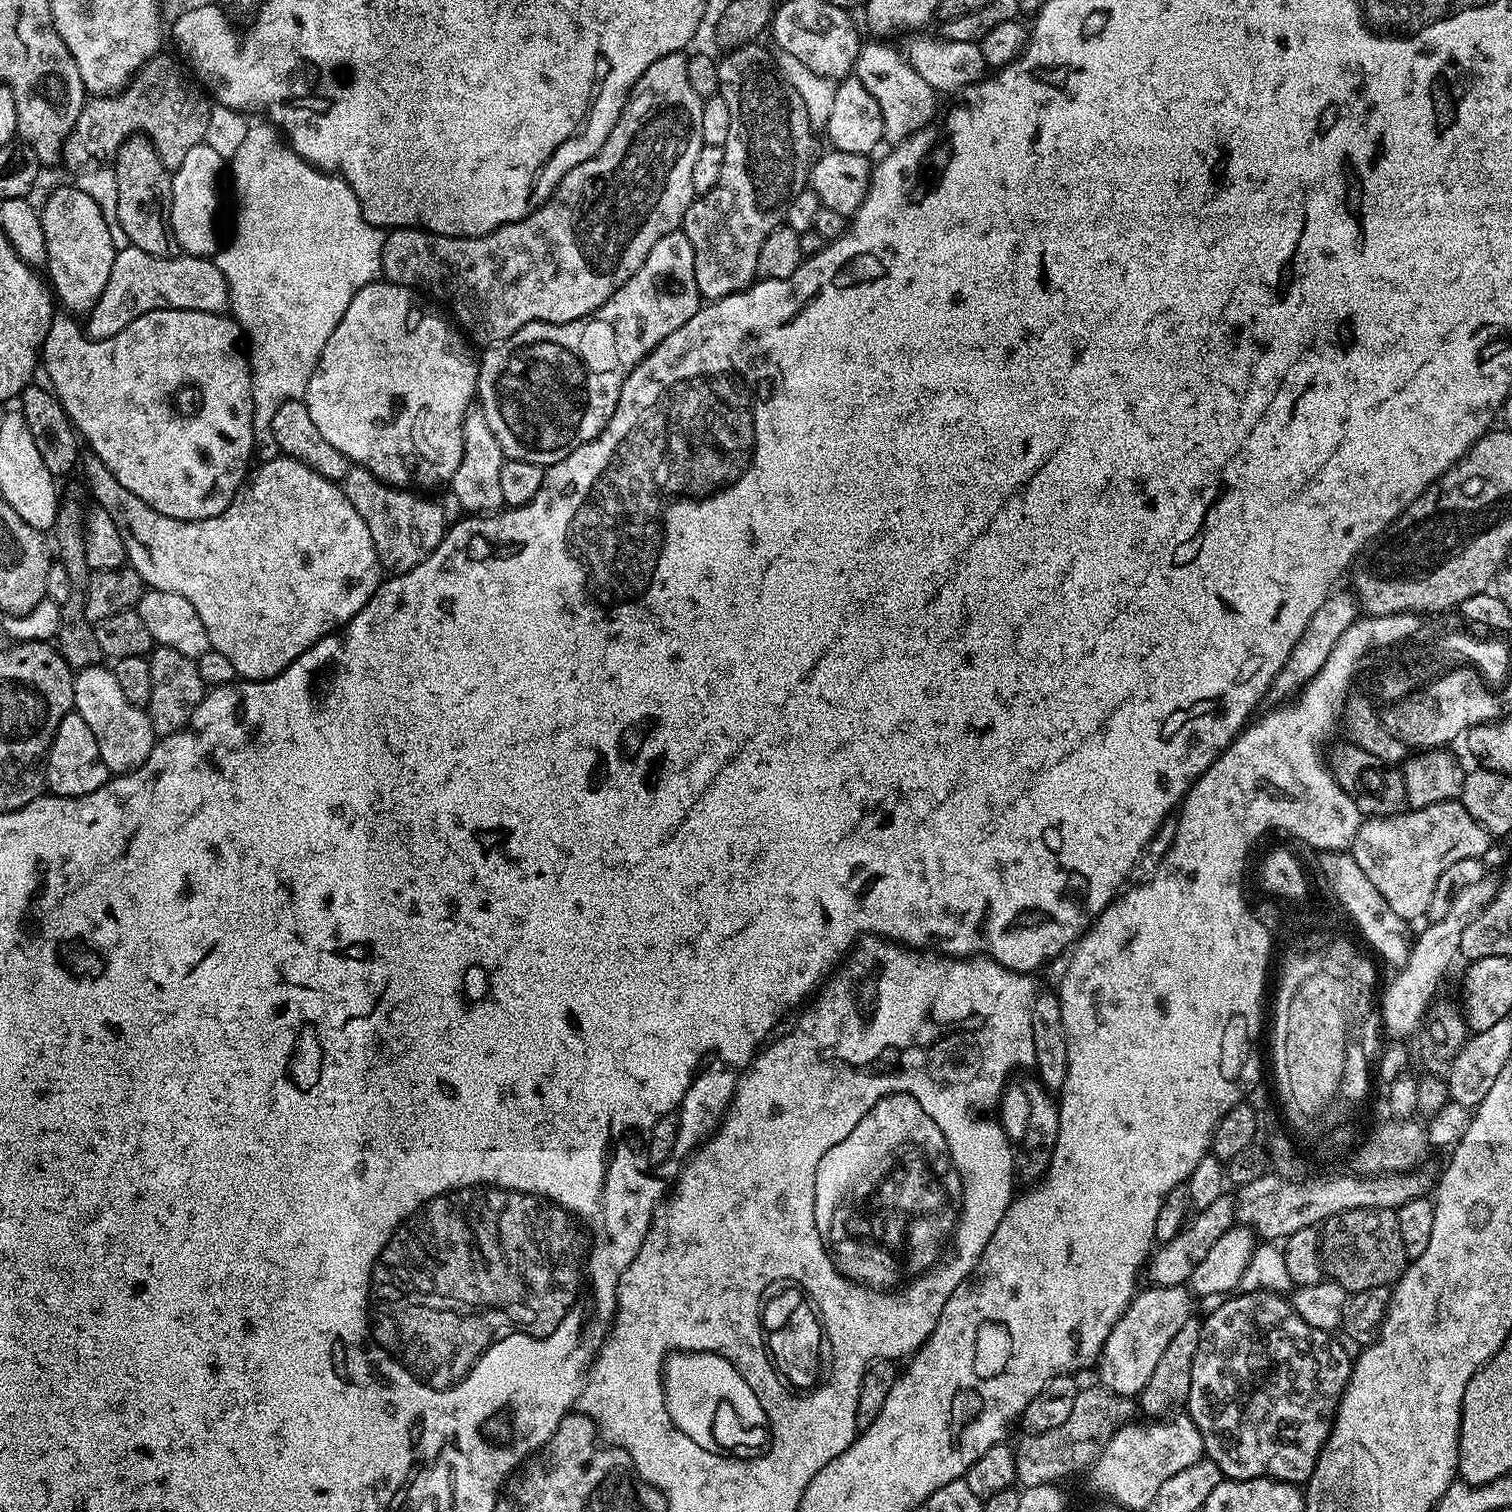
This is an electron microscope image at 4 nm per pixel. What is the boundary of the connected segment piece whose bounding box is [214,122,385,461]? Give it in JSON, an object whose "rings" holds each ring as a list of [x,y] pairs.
{"rings":[[[267,122],[261,124],[253,123],[246,130],[246,138],[242,141],[242,147],[238,149],[238,154],[234,154],[234,158],[230,161],[230,176],[232,172],[232,188],[236,191],[236,225],[232,228],[232,237],[227,237],[226,243],[221,247],[220,251],[216,253],[214,259],[218,270],[222,270],[222,278],[228,287],[228,303],[230,305],[231,315],[234,317],[237,324],[240,325],[240,331],[246,337],[246,355],[248,357],[248,366],[252,370],[252,425],[254,426],[254,452],[261,461],[272,460],[278,455],[278,449],[272,443],[272,423],[274,422],[274,414],[278,410],[278,406],[282,406],[282,402],[287,400],[303,400],[306,394],[306,386],[310,382],[310,374],[314,370],[314,366],[318,362],[318,358],[322,354],[322,350],[326,346],[326,342],[330,338],[330,334],[334,334],[334,326],[338,326],[338,322],[342,322],[342,314],[346,314],[346,306],[350,306],[350,302],[354,298],[354,294],[358,294],[358,290],[362,290],[362,286],[373,283],[381,275],[380,267],[382,266],[382,246],[384,245],[385,233],[381,229],[376,228],[370,222],[366,222],[362,206],[358,202],[358,198],[354,194],[354,190],[348,183],[345,182],[344,177],[339,174],[329,174],[322,168],[315,168],[310,162],[306,162],[299,154],[292,149],[292,145],[288,143],[287,139],[273,125]]]}

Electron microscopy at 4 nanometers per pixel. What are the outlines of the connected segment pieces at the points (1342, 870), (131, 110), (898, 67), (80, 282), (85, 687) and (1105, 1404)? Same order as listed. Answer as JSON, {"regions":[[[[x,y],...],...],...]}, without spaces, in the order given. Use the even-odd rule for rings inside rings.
{"regions":[[[[1351,851],[1341,857],[1324,857],[1324,871],[1328,873],[1328,879],[1332,881],[1332,887],[1339,892],[1340,898],[1348,905],[1348,910],[1356,916],[1360,922],[1359,930],[1363,936],[1363,943],[1372,947],[1384,960],[1389,960],[1395,966],[1401,966],[1407,962],[1410,949],[1410,936],[1408,938],[1409,921],[1403,920],[1394,910],[1390,910],[1390,902],[1378,894],[1378,886],[1366,878],[1366,870],[1358,866],[1358,862],[1352,857]]],[[[157,54],[150,57],[139,68],[136,75],[129,80],[126,87],[120,89],[115,95],[92,96],[85,99],[82,112],[78,114],[78,120],[74,122],[74,130],[64,143],[63,163],[68,163],[70,167],[76,168],[75,170],[84,170],[97,162],[111,161],[119,152],[120,146],[125,144],[131,136],[143,134],[148,137],[164,165],[169,170],[174,170],[178,166],[182,166],[182,162],[186,159],[186,153],[193,146],[204,143],[210,107],[209,97],[191,79],[188,81],[184,77],[185,69],[183,67],[180,69],[170,57],[164,55]]],[[[888,42],[872,43],[876,44],[861,43],[854,76],[862,82],[862,86],[866,86],[866,90],[870,90],[870,94],[874,94],[874,102],[878,102],[882,110],[884,140],[890,142],[889,145],[895,146],[937,119],[938,93],[930,86],[930,82],[926,82],[926,78],[922,78],[922,74],[918,74],[918,70],[910,67],[901,53],[899,56],[888,45]]],[[[78,186],[72,188],[56,188],[39,209],[42,222],[42,234],[46,234],[46,276],[54,289],[57,301],[65,304],[72,314],[91,312],[93,306],[102,298],[102,290],[106,290],[106,282],[110,282],[110,270],[114,270],[114,258],[118,249],[114,246],[114,238],[110,238],[110,226],[106,226],[106,218],[102,218],[102,210],[90,194],[86,194]]],[[[93,666],[79,669],[72,685],[74,711],[86,721],[90,730],[94,730],[94,738],[98,738],[98,751],[101,752],[102,762],[106,762],[109,773],[127,774],[142,766],[158,737],[147,711],[139,704],[132,704],[130,698],[122,694],[122,686],[118,686],[118,678],[111,667]]],[[[1103,1386],[1081,1387],[1074,1407],[1066,1417],[1066,1422],[1054,1430],[1046,1430],[1033,1436],[1021,1435],[1020,1445],[1015,1445],[1016,1479],[1021,1489],[1056,1484],[1071,1472],[1087,1469],[1100,1457],[1100,1451],[1110,1442],[1110,1438],[1134,1412],[1134,1404],[1129,1397],[1116,1396]]]]}

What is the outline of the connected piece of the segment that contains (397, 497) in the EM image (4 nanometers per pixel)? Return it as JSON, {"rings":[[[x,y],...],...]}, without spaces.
{"rings":[[[359,466],[349,467],[342,487],[346,498],[350,498],[350,506],[362,514],[362,522],[366,522],[370,538],[374,538],[374,550],[378,550],[380,563],[389,573],[408,572],[442,542],[446,525],[440,505],[435,499],[427,500],[424,497],[427,495],[394,488],[370,474],[370,470]]]}

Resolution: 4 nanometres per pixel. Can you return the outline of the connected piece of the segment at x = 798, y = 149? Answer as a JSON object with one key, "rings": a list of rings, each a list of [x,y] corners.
{"rings":[[[760,42],[743,44],[741,48],[725,51],[724,57],[719,57],[718,95],[726,98],[726,106],[730,106],[730,135],[722,146],[722,174],[705,196],[693,199],[684,215],[682,230],[686,238],[690,238],[690,246],[694,246],[694,278],[701,297],[708,302],[752,287],[757,279],[762,242],[766,242],[772,231],[785,223],[790,202],[809,187],[812,166],[818,155],[817,133],[810,122],[810,114],[806,114],[802,94],[798,94],[798,90],[794,90],[794,86],[790,86],[777,71],[771,54],[762,45]]]}

